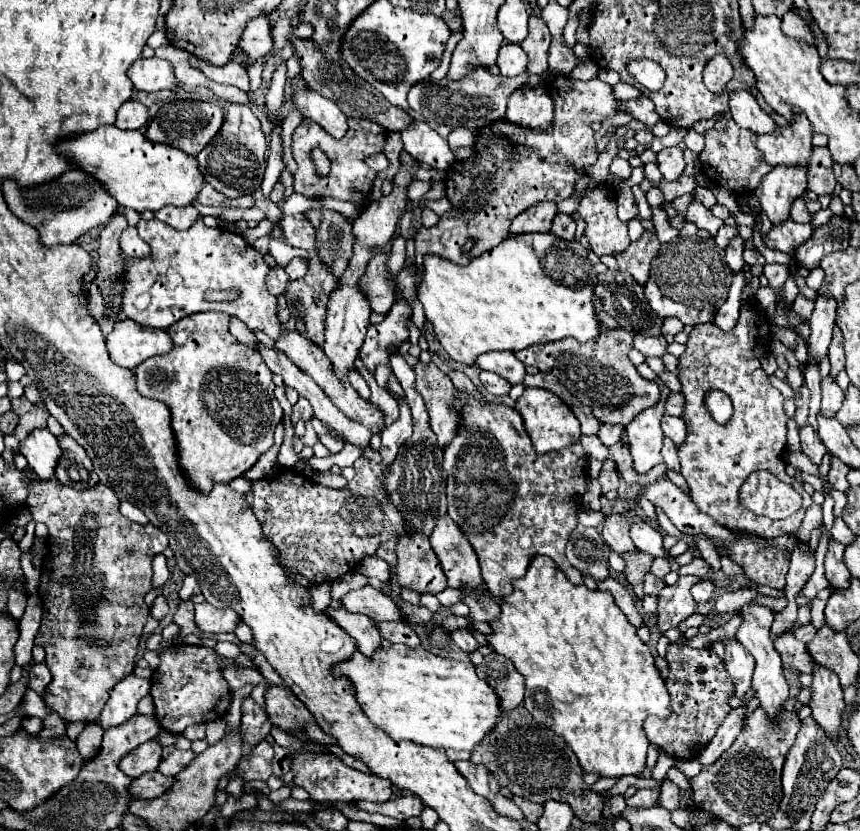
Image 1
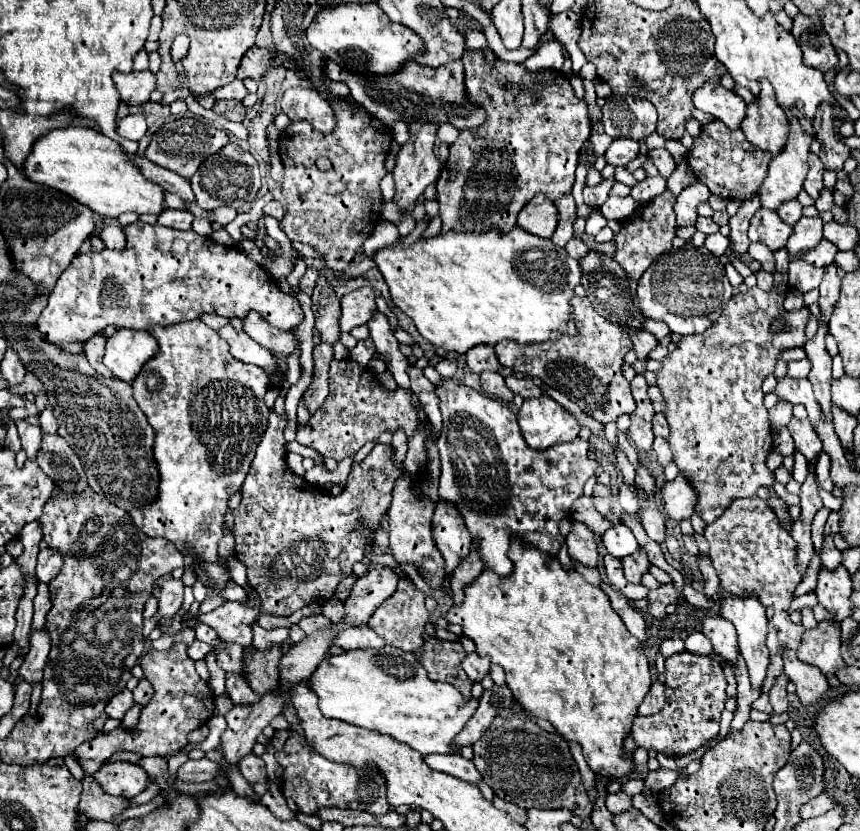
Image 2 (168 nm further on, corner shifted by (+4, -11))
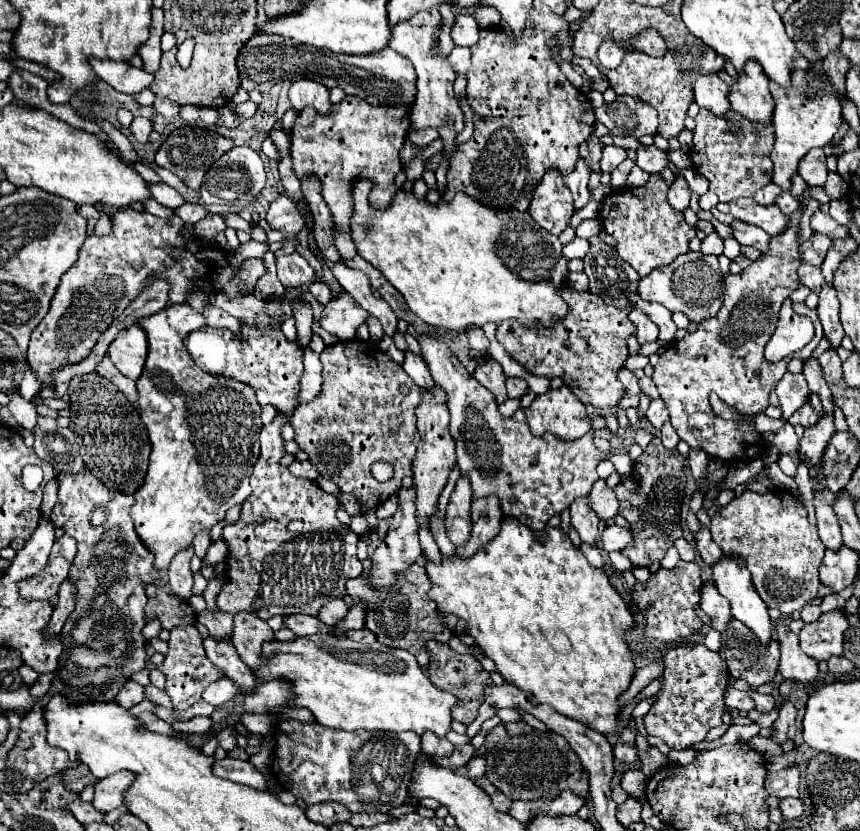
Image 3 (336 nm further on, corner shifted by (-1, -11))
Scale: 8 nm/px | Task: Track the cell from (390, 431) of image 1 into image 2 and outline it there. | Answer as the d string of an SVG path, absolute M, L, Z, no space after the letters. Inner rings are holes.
M271 411L269 415L269 427L257 447L255 459L251 463L251 469L247 473L247 479L241 487L241 505L233 509L235 525L231 529L235 537L235 557L245 563L247 567L247 581L251 587L255 587L257 597L247 595L249 601L243 603L225 603L223 607L199 615L199 621L215 629L215 633L227 641L237 643L241 647L251 647L251 623L259 617L261 611L289 617L303 605L311 603L315 597L331 597L339 585L341 579L345 579L353 565L365 557L365 547L371 541L371 535L381 529L381 521L391 505L391 491L393 483L401 477L401 467L395 465L395 449L393 445L375 443L373 451L361 461L353 463L347 487L341 495L333 497L323 490L307 483L305 479L293 475L293 471L285 465L285 439L283 429L287 423L287 415L279 417Z

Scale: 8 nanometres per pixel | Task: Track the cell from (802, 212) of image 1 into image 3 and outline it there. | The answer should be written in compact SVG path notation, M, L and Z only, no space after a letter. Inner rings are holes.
M784 191L784 193L780 193L780 195L778 195L776 205L782 209L782 213L784 213L784 215L792 215L794 211L798 211L798 201L796 201L788 191Z

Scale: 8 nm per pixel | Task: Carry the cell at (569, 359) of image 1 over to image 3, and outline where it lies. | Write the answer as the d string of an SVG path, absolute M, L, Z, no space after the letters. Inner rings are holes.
M562 285L558 295L564 297L570 309L558 325L550 325L550 329L522 329L518 321L502 321L496 337L512 355L512 359L532 375L542 375L548 379L560 375L582 403L610 409L626 395L626 389L616 379L616 373L628 359L626 339L628 335L636 333L634 323L628 319L632 309L616 309L606 305L602 297L590 291L576 291L568 285Z

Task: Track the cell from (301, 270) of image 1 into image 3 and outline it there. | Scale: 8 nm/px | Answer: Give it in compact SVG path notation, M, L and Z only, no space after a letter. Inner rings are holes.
M314 281L314 283L308 287L308 291L310 291L310 293L314 295L314 299L320 301L322 305L326 305L326 303L332 299L332 291L330 291L328 285L322 283L322 281Z

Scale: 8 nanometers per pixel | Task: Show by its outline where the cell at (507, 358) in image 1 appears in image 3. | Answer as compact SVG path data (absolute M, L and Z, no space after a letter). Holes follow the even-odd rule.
M470 329L470 333L466 333L468 335L468 341L470 341L470 347L474 349L474 351L488 351L488 339L486 339L486 335L484 335L484 331L482 329Z

